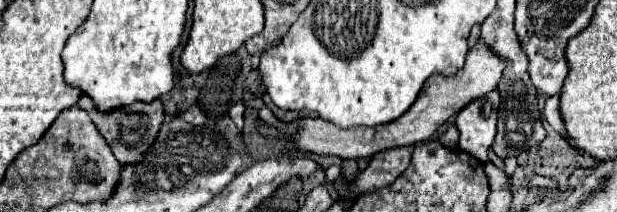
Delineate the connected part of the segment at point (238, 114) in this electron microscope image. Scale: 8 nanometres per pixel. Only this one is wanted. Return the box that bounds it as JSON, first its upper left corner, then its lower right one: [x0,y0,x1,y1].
[228,101,245,136]

